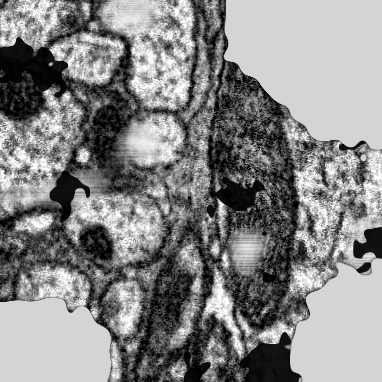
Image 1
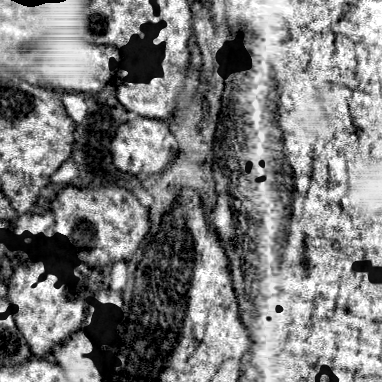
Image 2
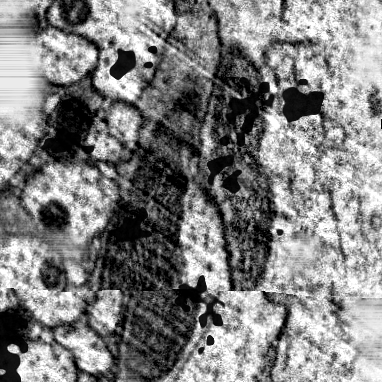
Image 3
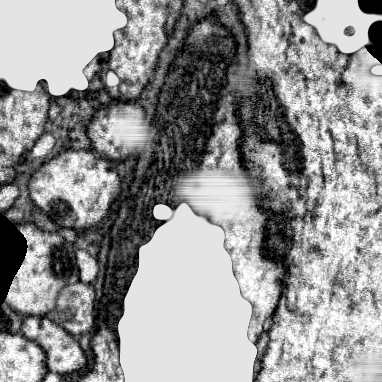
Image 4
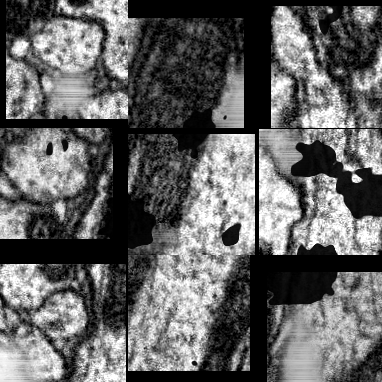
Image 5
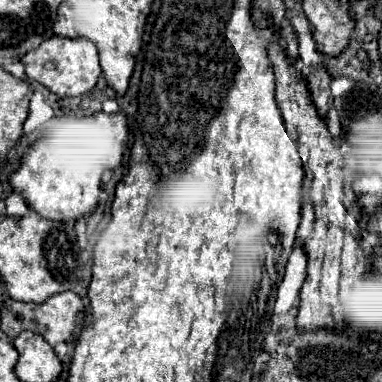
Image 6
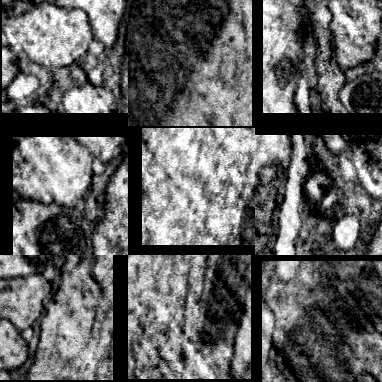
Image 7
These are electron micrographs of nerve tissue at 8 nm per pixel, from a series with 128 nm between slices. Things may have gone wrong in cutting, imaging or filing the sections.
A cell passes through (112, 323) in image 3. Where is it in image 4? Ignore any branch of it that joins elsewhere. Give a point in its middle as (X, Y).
(74, 312)

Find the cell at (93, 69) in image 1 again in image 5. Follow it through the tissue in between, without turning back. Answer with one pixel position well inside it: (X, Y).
(74, 46)

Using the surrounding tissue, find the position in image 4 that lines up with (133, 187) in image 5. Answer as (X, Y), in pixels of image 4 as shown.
(133, 181)

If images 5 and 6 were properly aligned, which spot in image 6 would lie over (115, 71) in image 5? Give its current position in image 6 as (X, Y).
(118, 93)

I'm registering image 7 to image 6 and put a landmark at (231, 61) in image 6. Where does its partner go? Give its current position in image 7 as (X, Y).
(220, 46)

